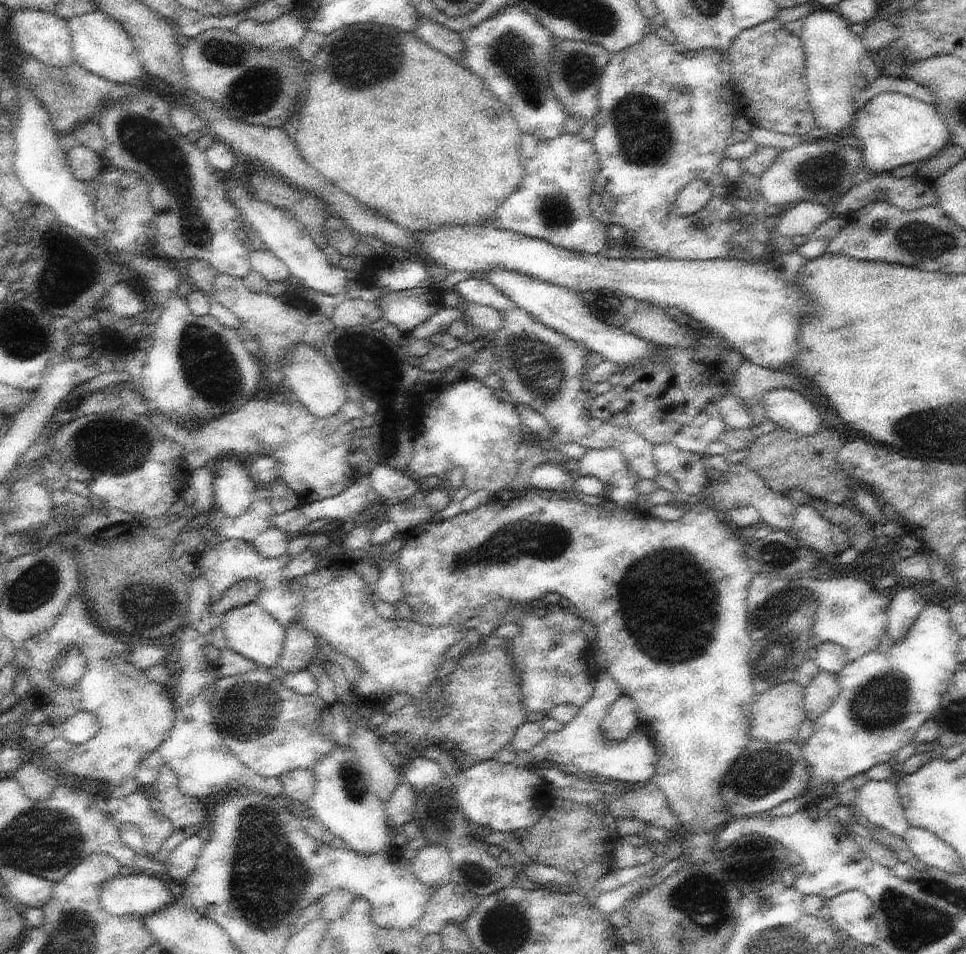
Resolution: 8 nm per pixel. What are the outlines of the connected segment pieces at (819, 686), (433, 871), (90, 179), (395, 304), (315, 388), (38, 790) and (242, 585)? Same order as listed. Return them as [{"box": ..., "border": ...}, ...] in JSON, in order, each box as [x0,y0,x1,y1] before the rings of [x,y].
[{"box":[805,671,839,723],"border":[[[820,671],[814,676],[809,686],[805,687],[805,712],[806,717],[814,723],[822,717],[834,700],[839,696],[839,683],[837,675]]]},{"box":[411,844,452,889],"border":[[[427,844],[411,861],[416,877],[436,889],[451,882],[452,860],[446,844]]]},{"box":[67,145,106,184],"border":[[[85,145],[74,146],[67,153],[67,160],[76,179],[92,184],[100,181],[100,169],[106,164],[93,149]]]},{"box":[376,286,444,336],"border":[[[440,286],[391,291],[383,293],[376,302],[383,313],[383,319],[405,336],[430,321],[434,314],[444,308]]]},{"box":[285,345,347,419],"border":[[[299,345],[289,353],[285,361],[285,384],[290,386],[290,390],[308,412],[320,419],[337,414],[347,402],[347,386],[342,383],[334,368],[331,368],[328,358],[307,345]]]},{"box":[10,760,59,801],"border":[[[28,760],[10,776],[20,784],[23,793],[32,801],[47,800],[54,788],[59,785],[54,778],[50,778],[46,770],[40,770],[38,766],[30,764]]]},{"box":[211,577,264,621],"border":[[[247,577],[240,580],[222,596],[222,599],[218,603],[212,604],[211,615],[218,621],[231,609],[253,603],[253,600],[261,594],[262,590],[264,590],[264,586],[254,578]]]}]

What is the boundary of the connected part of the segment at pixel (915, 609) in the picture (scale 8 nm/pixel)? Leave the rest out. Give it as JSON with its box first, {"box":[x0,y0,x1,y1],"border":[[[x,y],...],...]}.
{"box":[887,588,927,642],"border":[[[912,588],[900,589],[890,598],[887,634],[893,642],[902,641],[927,605],[924,598]]]}

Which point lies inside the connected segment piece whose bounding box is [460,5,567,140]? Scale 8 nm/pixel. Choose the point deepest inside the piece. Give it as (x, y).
(511, 51)

